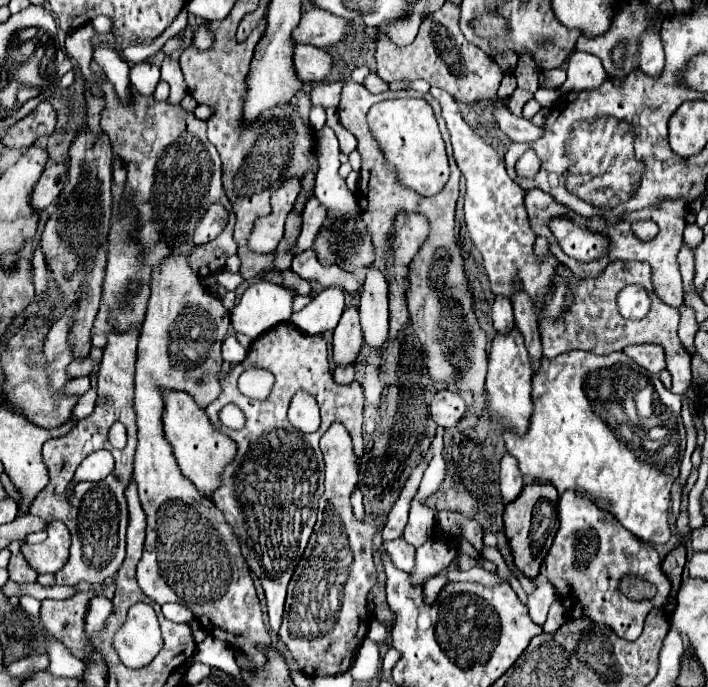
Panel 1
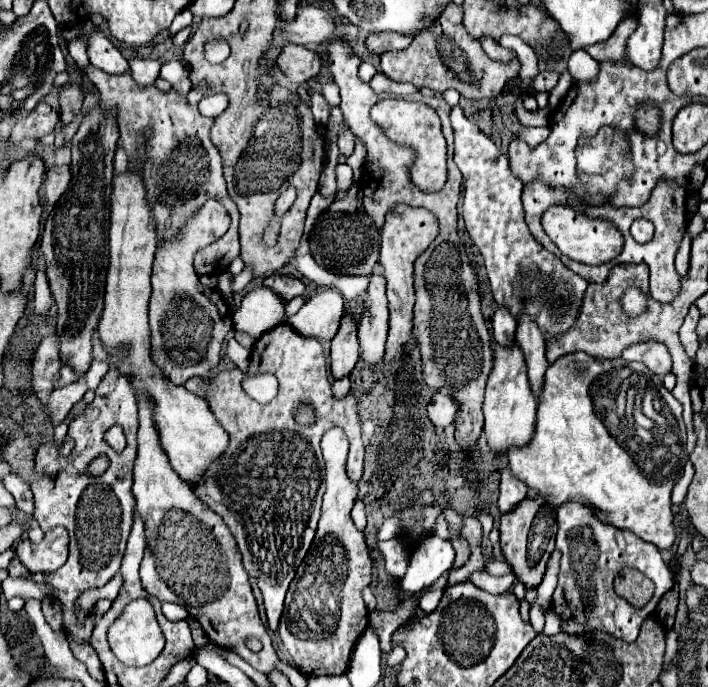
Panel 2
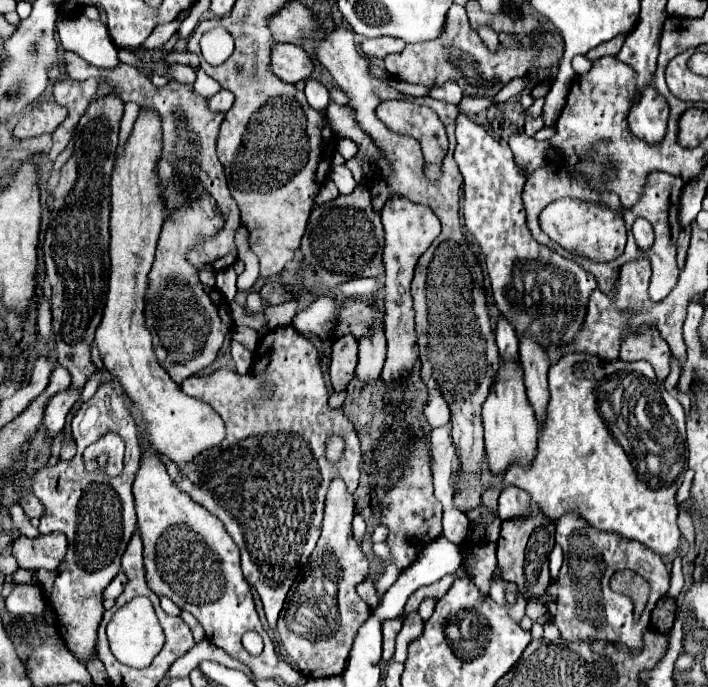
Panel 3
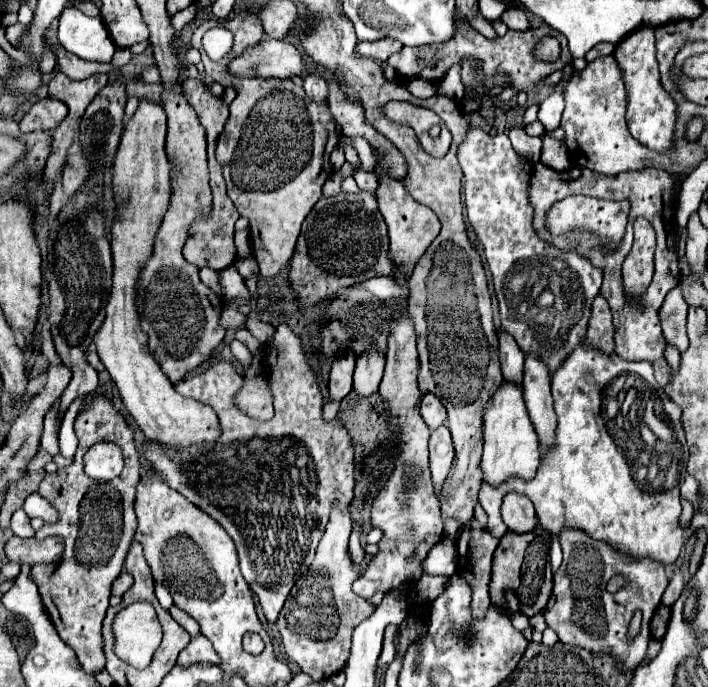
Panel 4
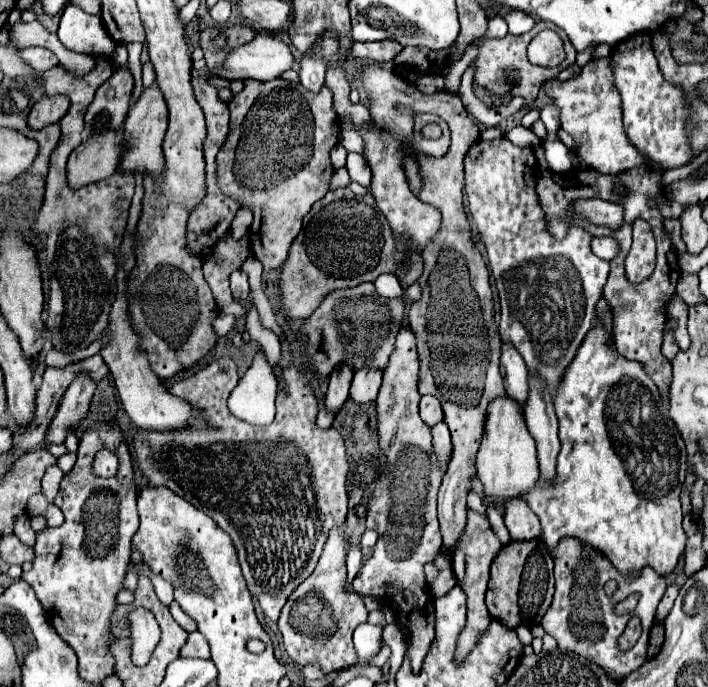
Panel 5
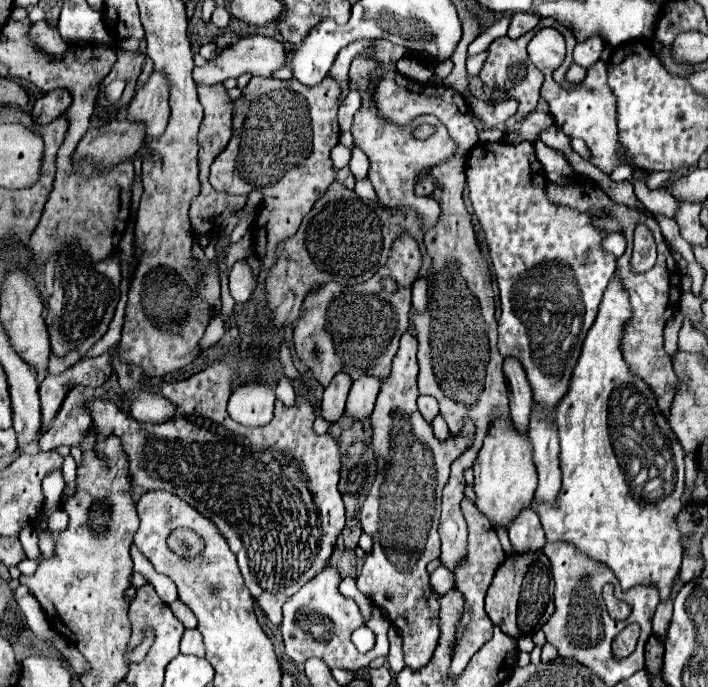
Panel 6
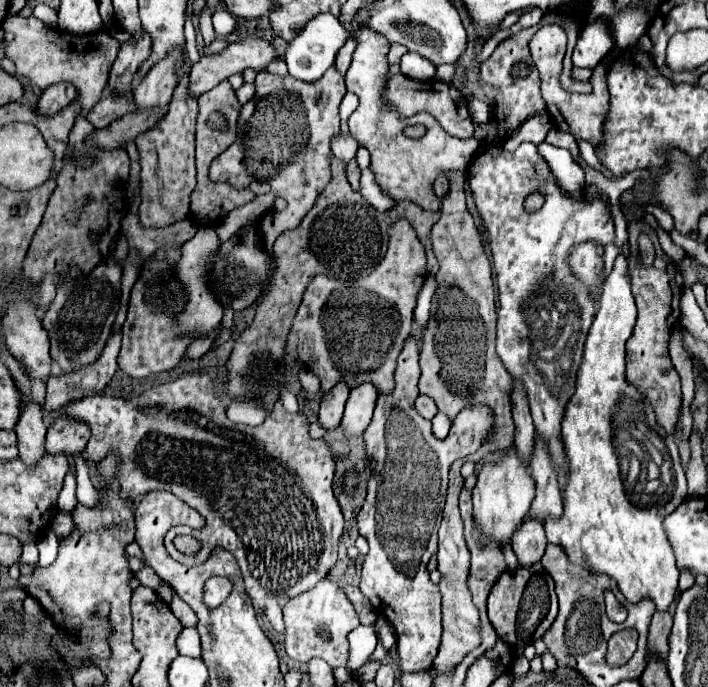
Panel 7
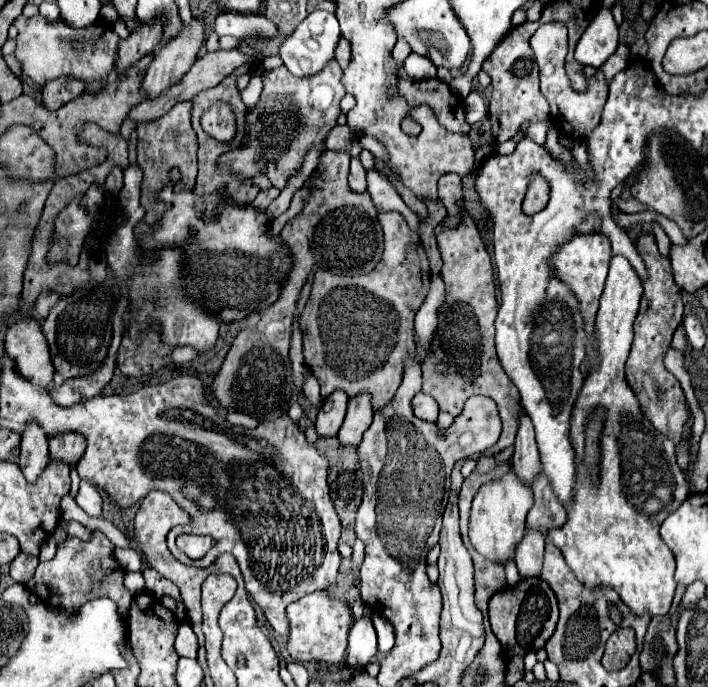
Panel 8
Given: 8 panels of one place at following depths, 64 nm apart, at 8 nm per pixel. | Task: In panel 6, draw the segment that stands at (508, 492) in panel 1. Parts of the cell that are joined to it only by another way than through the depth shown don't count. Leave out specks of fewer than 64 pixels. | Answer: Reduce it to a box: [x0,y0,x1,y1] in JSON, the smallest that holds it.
[508,508,546,554]

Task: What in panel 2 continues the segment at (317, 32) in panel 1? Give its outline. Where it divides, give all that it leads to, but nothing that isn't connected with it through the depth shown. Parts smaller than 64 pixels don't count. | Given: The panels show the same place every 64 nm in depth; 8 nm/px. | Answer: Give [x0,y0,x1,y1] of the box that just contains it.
[276,6,334,46]

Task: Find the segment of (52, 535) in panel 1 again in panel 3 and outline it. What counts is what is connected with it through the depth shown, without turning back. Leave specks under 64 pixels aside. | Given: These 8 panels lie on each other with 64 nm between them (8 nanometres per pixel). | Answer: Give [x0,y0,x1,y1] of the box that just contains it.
[12,532,68,570]

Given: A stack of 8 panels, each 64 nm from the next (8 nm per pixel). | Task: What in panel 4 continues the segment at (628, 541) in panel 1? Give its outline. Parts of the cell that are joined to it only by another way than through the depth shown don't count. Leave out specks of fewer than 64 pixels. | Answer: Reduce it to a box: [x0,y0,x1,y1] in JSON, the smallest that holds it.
[544,528,668,670]

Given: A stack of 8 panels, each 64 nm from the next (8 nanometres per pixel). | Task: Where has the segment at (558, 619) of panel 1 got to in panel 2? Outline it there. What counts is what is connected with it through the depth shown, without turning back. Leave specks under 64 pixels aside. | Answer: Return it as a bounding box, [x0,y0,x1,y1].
[544,610,560,636]

